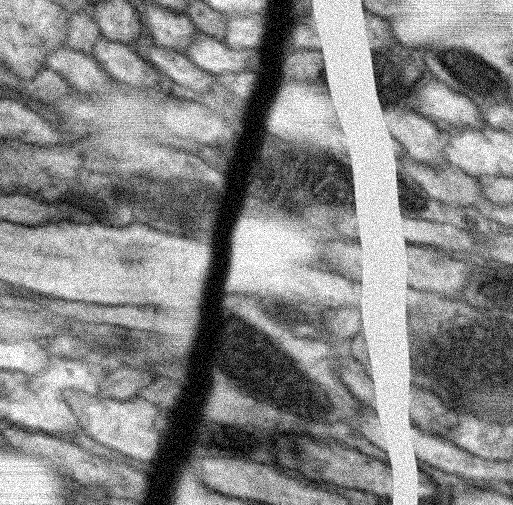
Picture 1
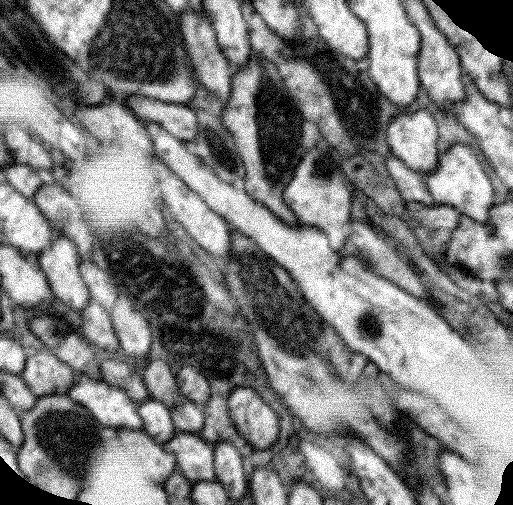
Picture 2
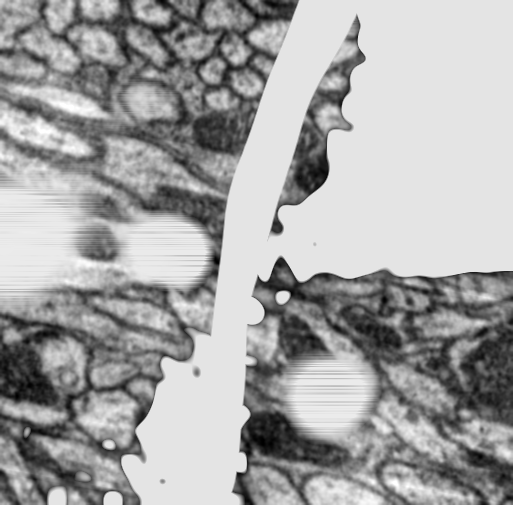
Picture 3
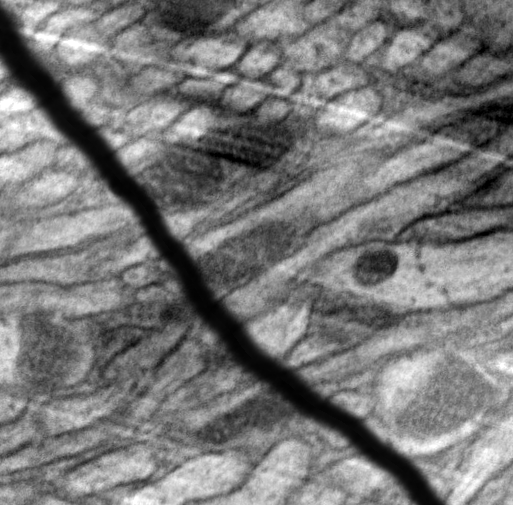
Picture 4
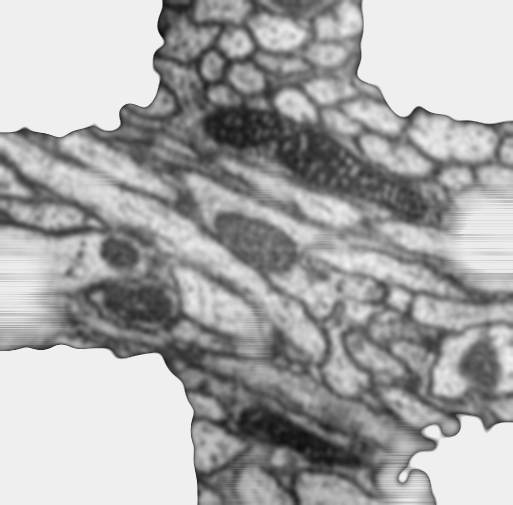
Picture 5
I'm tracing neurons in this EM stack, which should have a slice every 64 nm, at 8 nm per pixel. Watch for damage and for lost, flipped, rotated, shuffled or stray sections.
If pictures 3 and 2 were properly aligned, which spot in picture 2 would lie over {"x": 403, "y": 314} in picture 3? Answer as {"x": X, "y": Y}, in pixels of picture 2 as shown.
{"x": 180, "y": 140}

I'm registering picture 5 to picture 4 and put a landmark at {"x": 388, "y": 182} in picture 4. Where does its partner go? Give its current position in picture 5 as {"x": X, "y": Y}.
{"x": 111, "y": 170}

